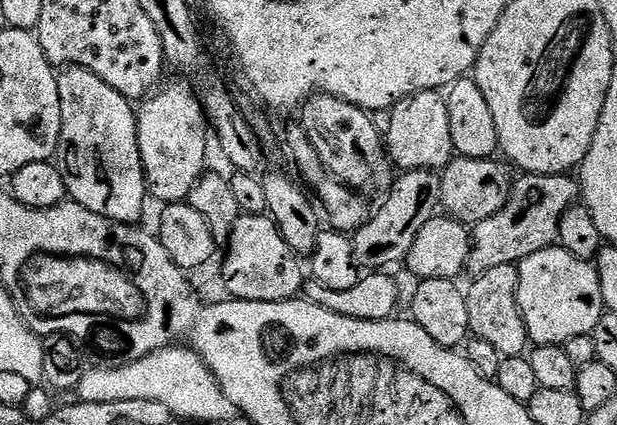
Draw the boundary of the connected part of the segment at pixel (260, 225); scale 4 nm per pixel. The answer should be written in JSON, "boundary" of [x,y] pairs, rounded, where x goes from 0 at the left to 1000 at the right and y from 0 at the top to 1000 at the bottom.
{"boundary":[[[389,501],[384,527],[378,527],[378,555],[365,581],[368,600],[361,607],[361,664],[376,704],[389,711],[467,711],[470,701],[486,699],[494,661],[494,626],[486,600],[462,574],[462,555],[449,536],[449,527],[433,504]]]}

